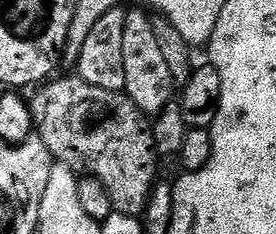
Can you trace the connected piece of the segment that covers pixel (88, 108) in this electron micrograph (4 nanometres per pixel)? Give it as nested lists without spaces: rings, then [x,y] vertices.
[[[78,77],[60,78],[45,82],[40,89],[44,91],[37,90],[37,95],[31,96],[32,118],[38,124],[39,138],[44,140],[46,149],[50,149],[56,163],[65,163],[73,171],[97,179],[106,189],[106,193],[110,193],[115,214],[143,216],[152,196],[152,188],[158,182],[158,156],[149,116],[140,111],[138,105],[134,105],[134,101],[129,99],[127,94],[97,89],[95,85],[86,85],[86,81]]]

